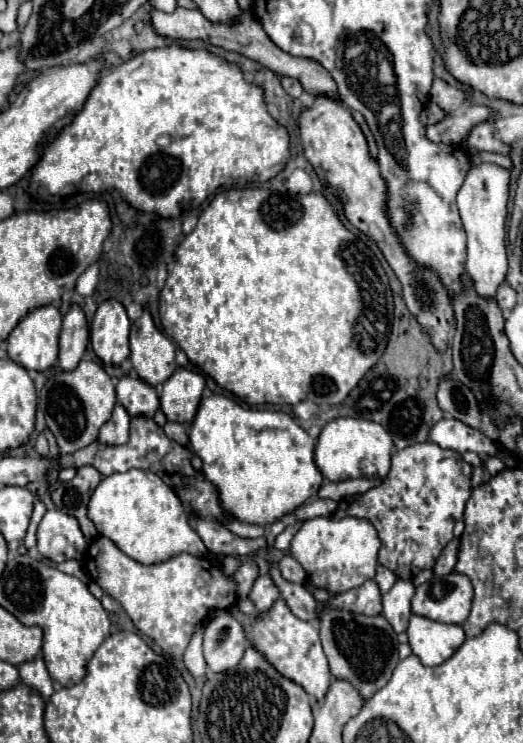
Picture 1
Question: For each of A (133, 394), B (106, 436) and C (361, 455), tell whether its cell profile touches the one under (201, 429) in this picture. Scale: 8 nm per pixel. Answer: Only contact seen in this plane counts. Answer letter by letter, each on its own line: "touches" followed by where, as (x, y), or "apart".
A: apart
B: apart
C: touches (319, 470)

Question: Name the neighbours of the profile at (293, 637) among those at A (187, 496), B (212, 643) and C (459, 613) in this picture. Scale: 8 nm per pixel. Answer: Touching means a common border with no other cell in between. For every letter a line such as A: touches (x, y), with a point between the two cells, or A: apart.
A: apart
B: touches (240, 623)
C: apart

